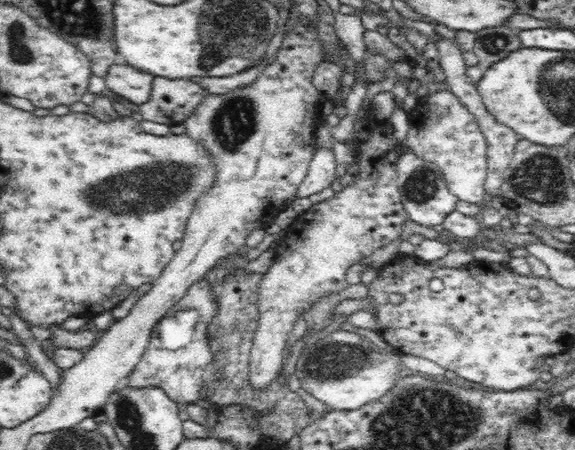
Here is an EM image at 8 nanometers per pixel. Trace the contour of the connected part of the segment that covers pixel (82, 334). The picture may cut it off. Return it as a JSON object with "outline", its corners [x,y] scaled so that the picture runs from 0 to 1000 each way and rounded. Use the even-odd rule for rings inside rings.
{"outline":[[[90,722],[85,733],[90,744],[71,760],[71,771],[87,800],[92,800],[94,776],[129,773],[148,780],[170,756],[167,742],[157,733],[118,736],[108,722]]]}

